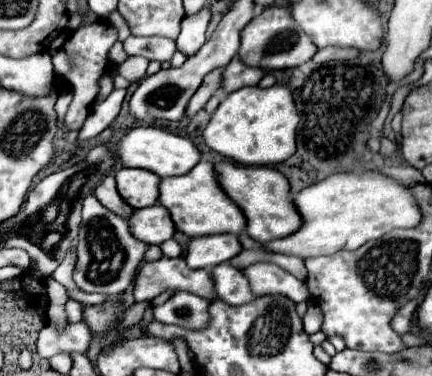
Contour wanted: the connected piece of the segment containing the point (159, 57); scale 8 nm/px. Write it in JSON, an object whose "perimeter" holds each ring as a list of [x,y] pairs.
{"perimeter":[[[130,35],[126,41],[122,41],[124,45],[124,51],[126,55],[134,57],[144,57],[148,61],[170,61],[174,51],[176,51],[176,45],[174,45],[174,39],[168,39],[168,37],[134,37]]]}

